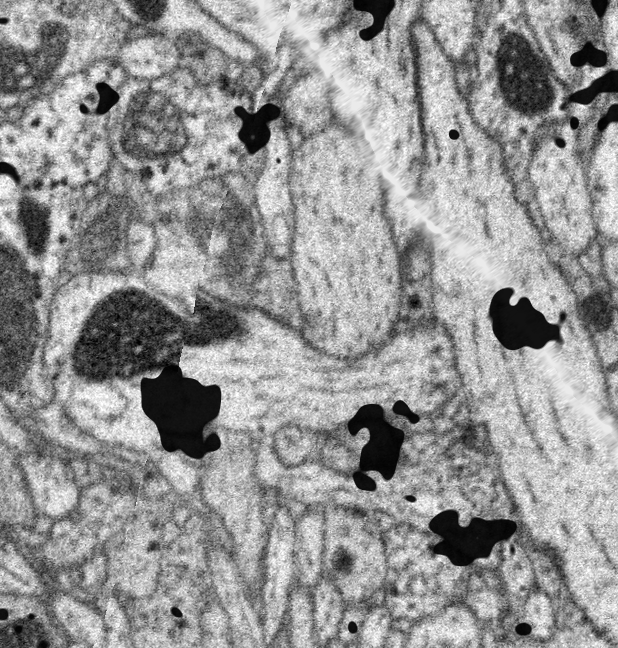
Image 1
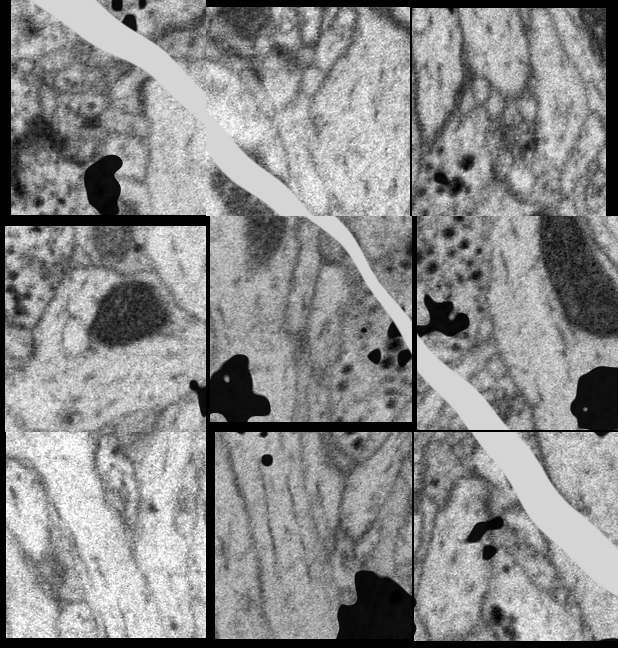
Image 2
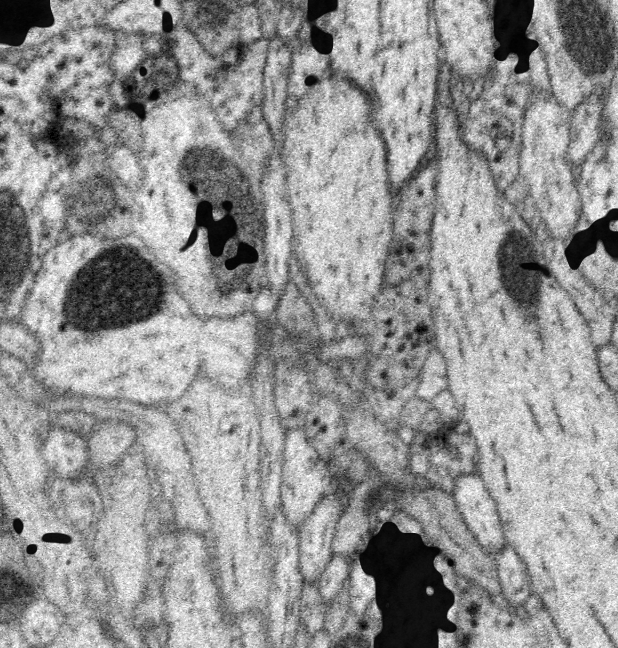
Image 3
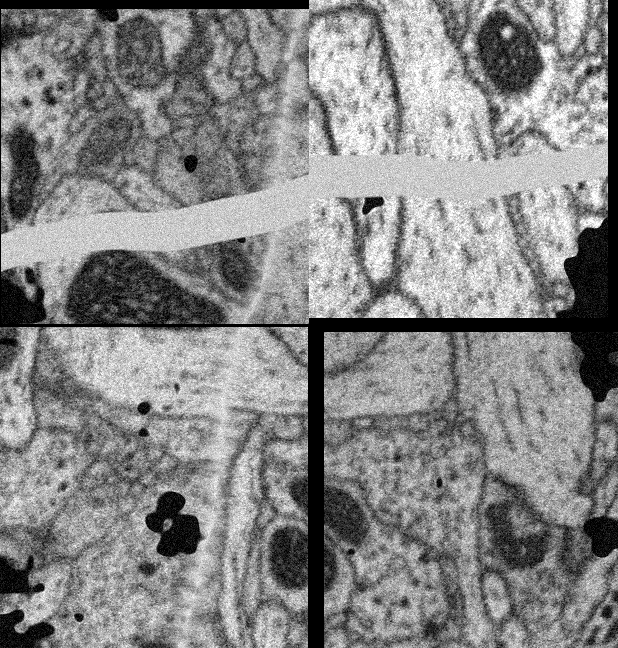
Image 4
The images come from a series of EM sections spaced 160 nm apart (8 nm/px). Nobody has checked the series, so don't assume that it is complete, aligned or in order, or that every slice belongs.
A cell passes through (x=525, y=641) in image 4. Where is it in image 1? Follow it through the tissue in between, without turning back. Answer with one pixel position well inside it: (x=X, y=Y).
(x=539, y=623)

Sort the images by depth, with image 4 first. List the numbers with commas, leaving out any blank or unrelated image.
4, 1, 3, 2

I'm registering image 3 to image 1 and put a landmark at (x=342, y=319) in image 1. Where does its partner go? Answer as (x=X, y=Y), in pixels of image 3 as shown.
(x=332, y=298)

